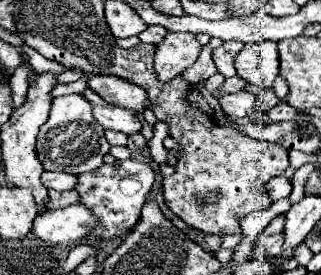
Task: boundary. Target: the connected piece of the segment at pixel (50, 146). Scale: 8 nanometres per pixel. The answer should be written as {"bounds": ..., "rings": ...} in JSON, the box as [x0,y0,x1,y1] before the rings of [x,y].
{"bounds":[36,93,110,175],"rings":[[[70,93],[52,99],[50,119],[40,127],[36,153],[46,171],[66,171],[80,175],[94,171],[104,163],[104,155],[110,153],[110,143],[104,137],[104,127],[92,117],[92,105],[84,95]]]}

